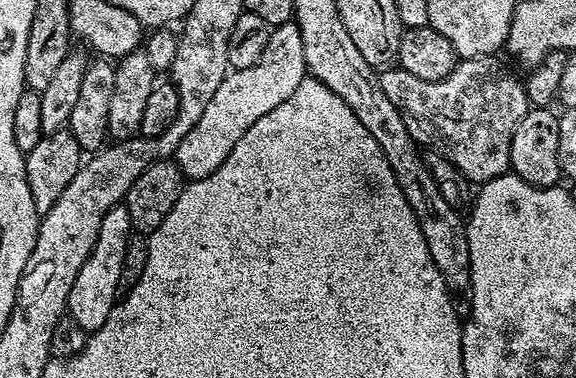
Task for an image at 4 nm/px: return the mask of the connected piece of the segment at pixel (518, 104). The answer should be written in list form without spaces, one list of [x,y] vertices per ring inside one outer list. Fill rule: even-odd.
[[[494,56],[461,59],[444,80],[435,82],[420,80],[400,68],[386,68],[378,75],[384,96],[392,100],[419,147],[443,154],[471,184],[510,170],[512,132],[531,109],[523,79],[498,60]]]

